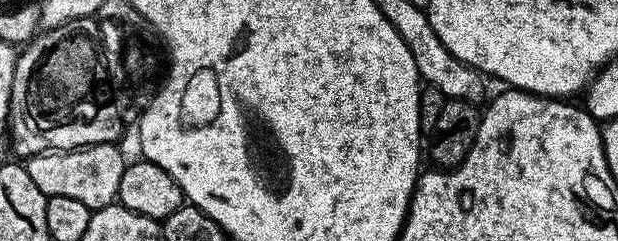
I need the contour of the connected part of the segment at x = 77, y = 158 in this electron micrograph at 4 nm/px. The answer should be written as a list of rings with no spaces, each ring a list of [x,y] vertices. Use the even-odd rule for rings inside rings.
[[[114,143],[89,144],[85,148],[73,148],[70,152],[42,152],[30,157],[25,167],[29,178],[33,178],[33,183],[37,185],[37,190],[41,190],[46,196],[75,198],[94,210],[116,203],[119,195],[125,159],[115,147]]]

